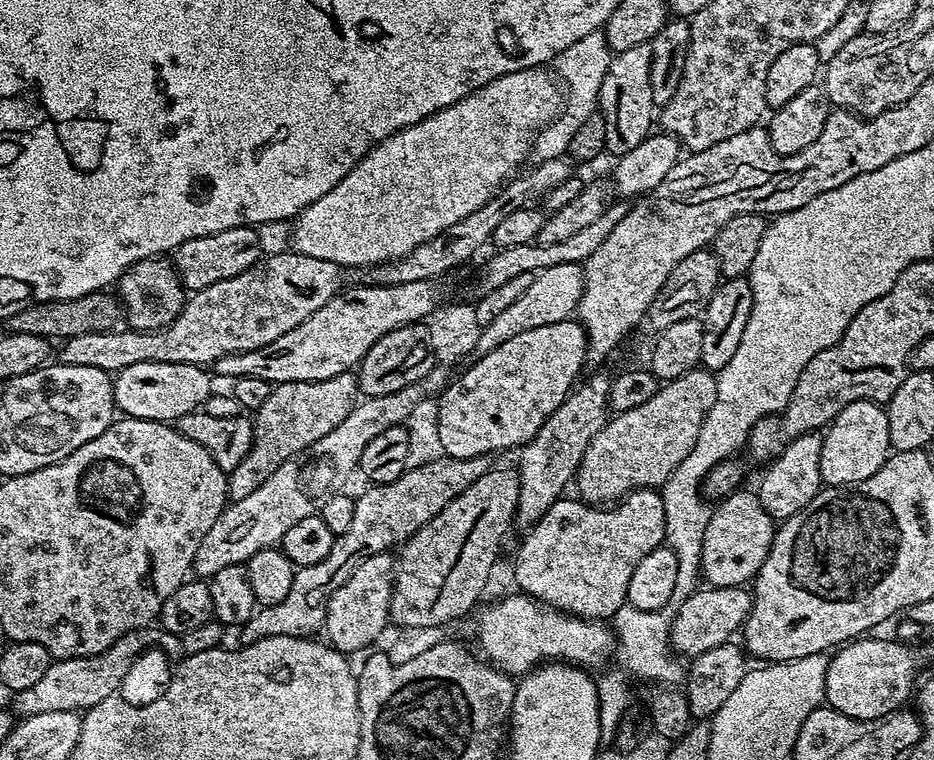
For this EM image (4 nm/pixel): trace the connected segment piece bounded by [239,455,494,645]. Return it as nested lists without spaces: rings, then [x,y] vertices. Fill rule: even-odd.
[[[443,455],[428,465],[405,470],[396,481],[389,484],[372,484],[366,487],[368,489],[361,496],[355,497],[354,519],[345,532],[336,536],[334,546],[330,546],[330,554],[326,554],[326,558],[322,558],[322,562],[318,562],[314,566],[296,568],[294,583],[290,585],[290,594],[286,594],[286,598],[282,598],[282,602],[278,602],[275,606],[257,607],[256,613],[239,629],[239,643],[241,645],[253,644],[255,640],[274,638],[275,636],[315,637],[324,627],[328,599],[334,594],[334,590],[338,590],[338,586],[346,583],[350,574],[354,574],[354,570],[358,566],[362,566],[362,562],[366,562],[366,558],[403,545],[404,541],[409,540],[418,529],[426,526],[426,522],[430,522],[430,518],[434,518],[452,499],[458,494],[462,494],[462,490],[466,490],[478,478],[482,478],[482,474],[486,474],[493,464],[492,456],[475,456],[465,460],[455,460],[453,456]]]

